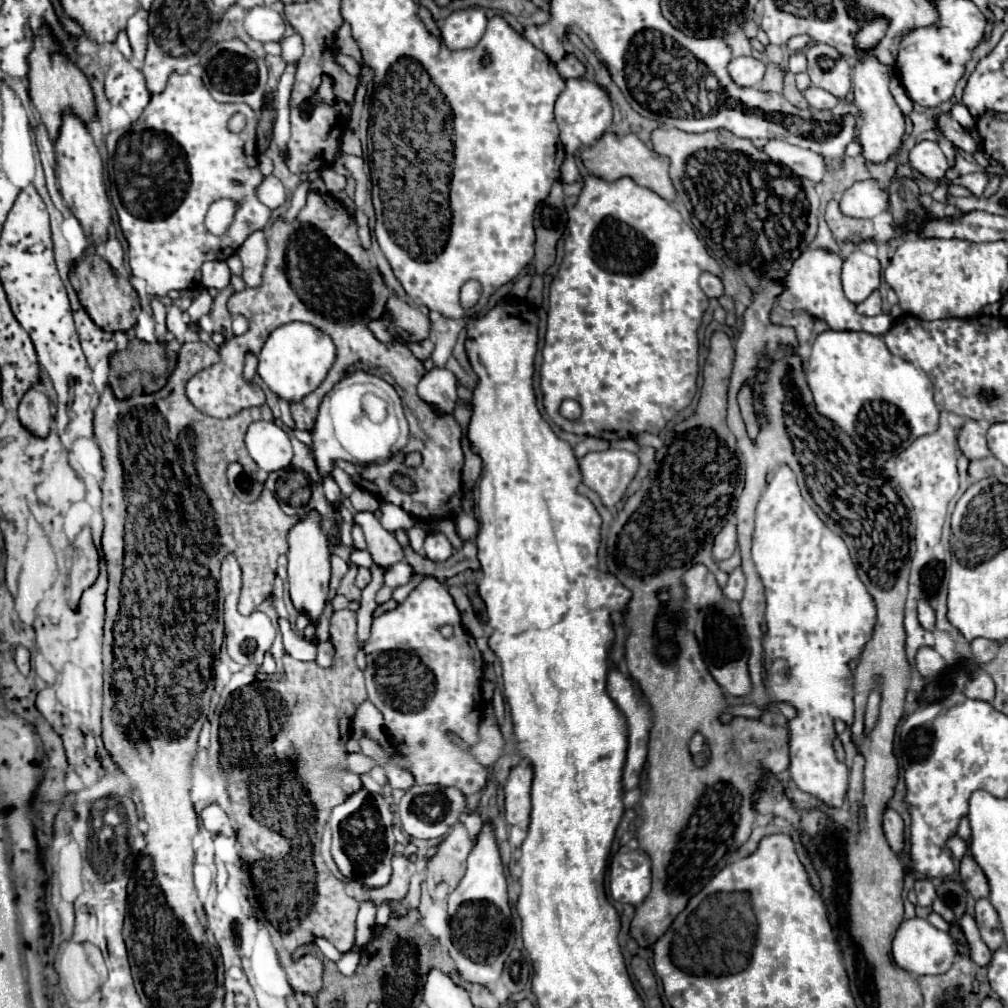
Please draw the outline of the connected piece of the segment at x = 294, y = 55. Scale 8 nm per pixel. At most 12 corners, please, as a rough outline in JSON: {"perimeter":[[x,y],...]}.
{"perimeter":[[298,33],[280,41],[282,59],[296,63],[302,55]]}

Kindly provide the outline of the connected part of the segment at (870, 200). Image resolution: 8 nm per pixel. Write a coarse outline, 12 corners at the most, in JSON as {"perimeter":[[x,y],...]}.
{"perimeter":[[874,179],[844,191],[840,209],[850,217],[890,211],[890,195]]}

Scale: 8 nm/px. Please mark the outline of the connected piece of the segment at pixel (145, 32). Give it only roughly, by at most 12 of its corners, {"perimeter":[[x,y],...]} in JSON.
{"perimeter":[[148,11],[128,19],[133,58],[144,61],[150,34]]}

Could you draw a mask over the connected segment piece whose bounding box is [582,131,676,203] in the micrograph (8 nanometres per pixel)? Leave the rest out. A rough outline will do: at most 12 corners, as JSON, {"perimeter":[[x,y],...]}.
{"perimeter":[[604,133],[582,151],[588,173],[632,177],[674,201],[666,157],[636,135]]}

